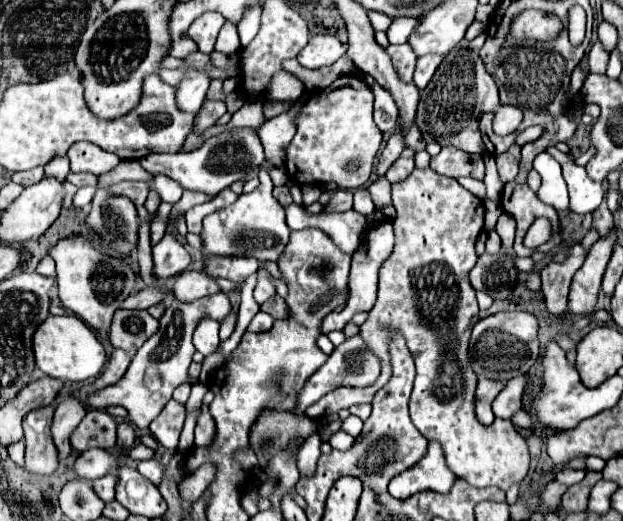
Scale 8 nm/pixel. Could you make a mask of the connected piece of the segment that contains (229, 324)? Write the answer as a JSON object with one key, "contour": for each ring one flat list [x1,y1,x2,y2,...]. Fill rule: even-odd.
{"contour":[[235,311,229,313,229,319,223,319,223,321,221,321,221,329,219,329,219,337,221,337,221,341,229,339,231,331,235,329,235,321,237,321,237,313,235,313]]}

